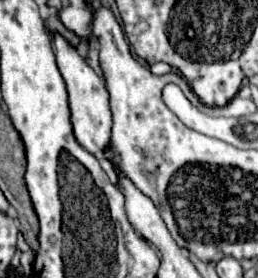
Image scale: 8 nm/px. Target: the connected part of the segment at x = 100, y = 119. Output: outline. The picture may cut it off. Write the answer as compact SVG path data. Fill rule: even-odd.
M54 35L54 53L56 53L56 63L58 69L66 81L68 87L68 101L70 101L70 121L72 121L72 131L78 141L88 153L102 153L110 145L110 129L112 129L112 115L110 115L110 95L106 91L104 81L84 63L84 59L76 53L64 37Z

